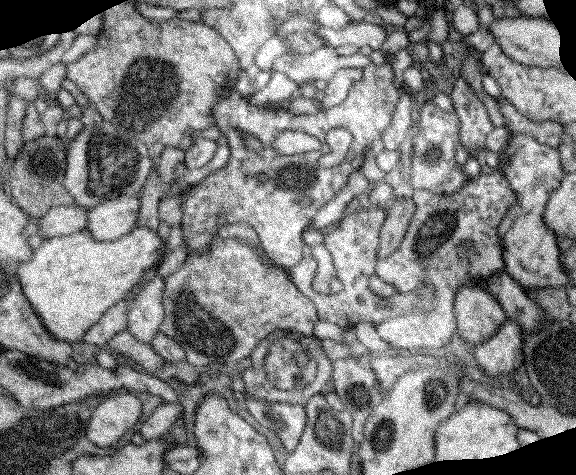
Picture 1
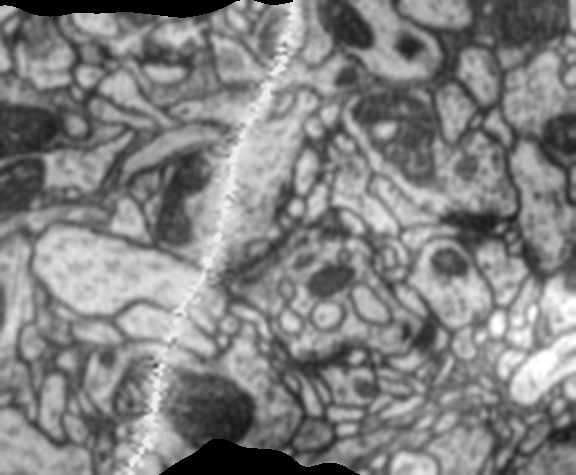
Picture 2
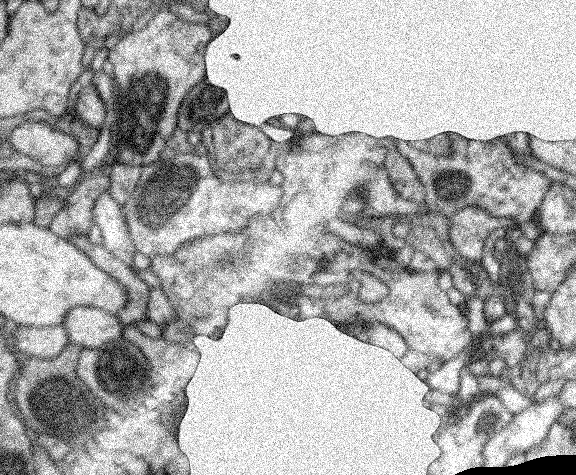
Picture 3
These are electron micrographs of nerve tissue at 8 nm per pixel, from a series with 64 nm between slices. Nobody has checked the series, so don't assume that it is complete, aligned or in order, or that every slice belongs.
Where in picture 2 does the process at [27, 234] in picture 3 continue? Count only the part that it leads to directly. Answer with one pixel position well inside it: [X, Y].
[93, 273]

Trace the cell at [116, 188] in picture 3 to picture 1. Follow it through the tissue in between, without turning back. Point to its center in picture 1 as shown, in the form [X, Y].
[173, 352]

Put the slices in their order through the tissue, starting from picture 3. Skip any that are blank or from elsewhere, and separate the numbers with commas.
3, 1, 2

